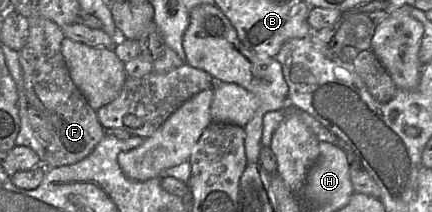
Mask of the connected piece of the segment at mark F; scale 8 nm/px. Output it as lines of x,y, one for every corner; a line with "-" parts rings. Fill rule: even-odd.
34,16
28,20
29,37
19,52
25,94
29,105
47,116
53,127
53,137
47,144
42,165
45,168
71,165
92,153
104,137
105,130
98,119
97,111
90,106
70,76
61,50
65,38
62,28
44,17

